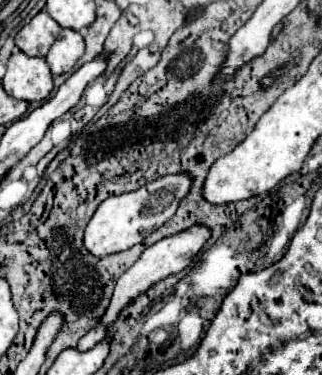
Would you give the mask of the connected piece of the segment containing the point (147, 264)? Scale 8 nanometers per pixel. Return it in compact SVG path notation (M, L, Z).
M195 223L195 225L191 225L191 227L187 227L187 229L179 231L179 233L175 233L175 235L171 235L171 237L165 237L165 239L153 243L151 247L147 247L147 249L141 253L141 257L135 261L135 265L133 265L131 269L127 269L127 271L119 277L119 281L117 281L117 285L115 285L115 293L113 293L111 305L109 305L107 313L103 315L99 327L91 329L91 331L81 339L79 345L77 345L77 349L79 349L79 351L83 351L83 349L93 349L93 347L105 337L105 329L117 319L119 311L121 311L127 303L131 303L137 295L145 293L145 291L147 291L151 285L155 285L157 281L161 281L161 279L165 279L165 277L169 277L169 275L177 275L179 271L183 271L183 269L195 259L195 255L201 251L201 247L209 241L209 237L211 237L211 229L209 229L207 225L203 225L203 223Z

